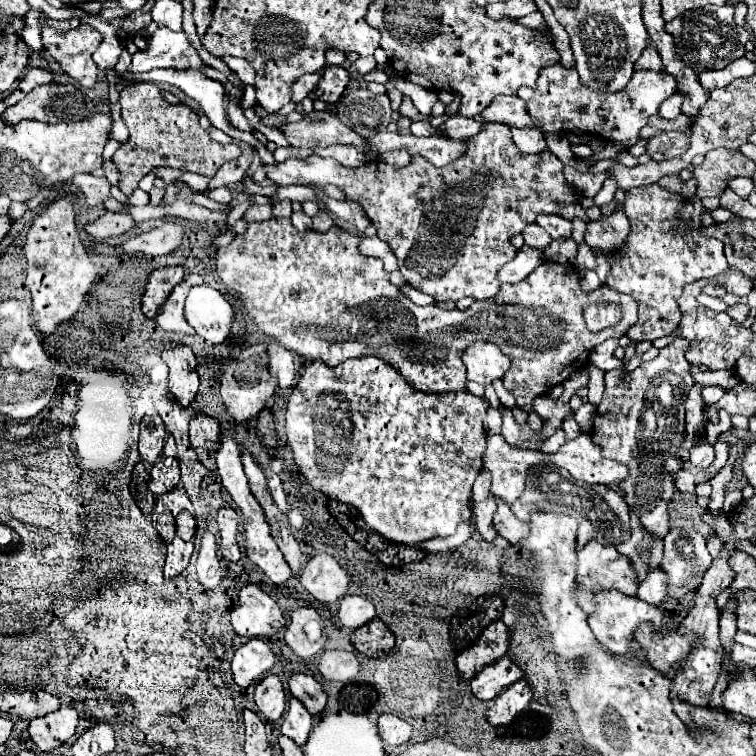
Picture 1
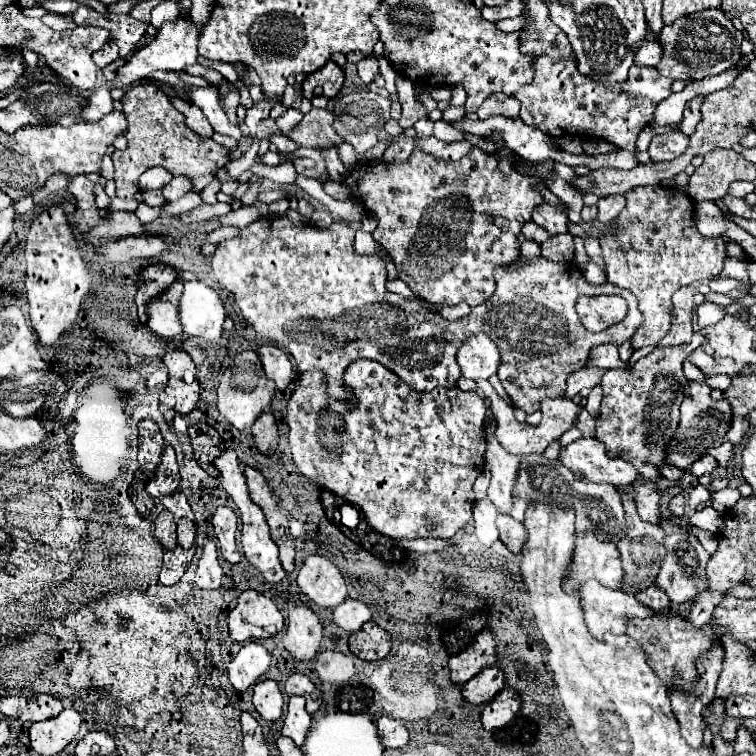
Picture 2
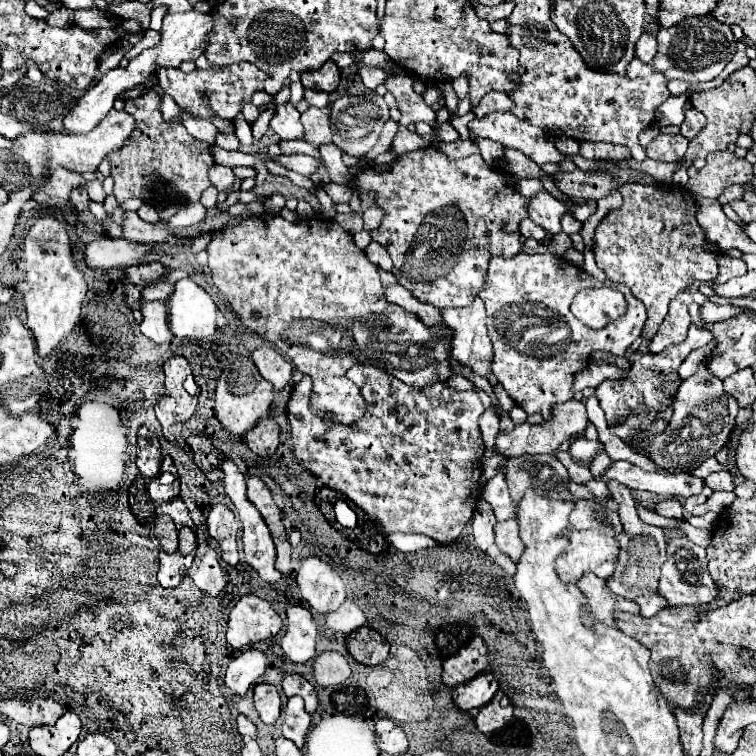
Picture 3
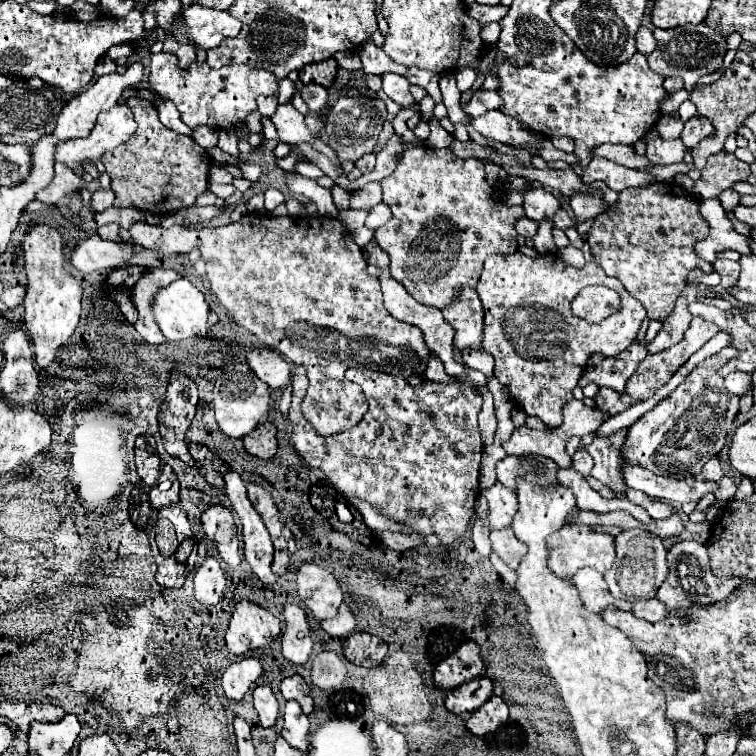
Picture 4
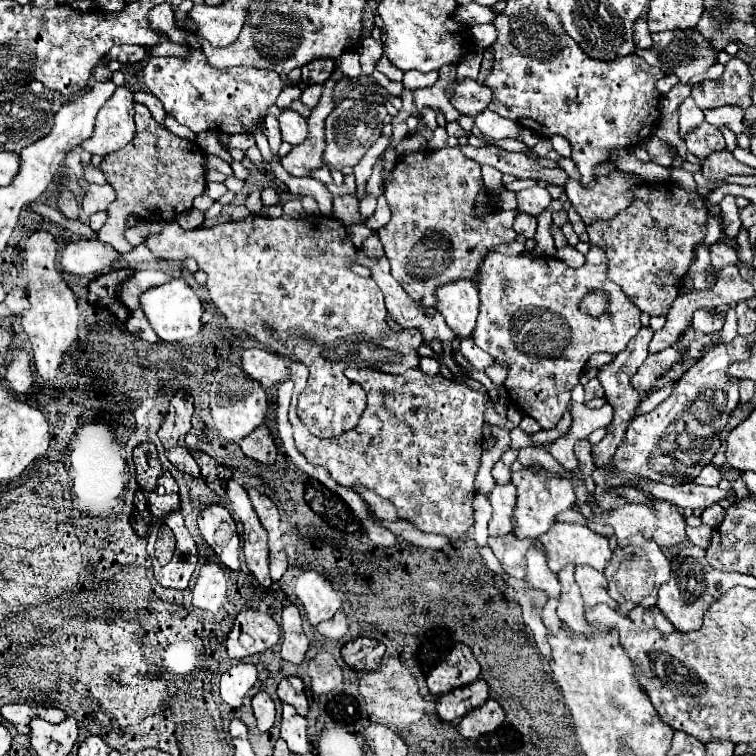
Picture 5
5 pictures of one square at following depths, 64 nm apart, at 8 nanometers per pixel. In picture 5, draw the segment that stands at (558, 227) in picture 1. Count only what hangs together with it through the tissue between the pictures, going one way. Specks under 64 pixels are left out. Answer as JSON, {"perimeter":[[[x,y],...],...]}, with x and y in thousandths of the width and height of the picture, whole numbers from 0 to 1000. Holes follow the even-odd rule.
{"perimeter":[[[704,246],[683,254],[683,265],[685,265],[685,278],[704,286],[712,286],[730,267],[725,251],[717,246]]]}

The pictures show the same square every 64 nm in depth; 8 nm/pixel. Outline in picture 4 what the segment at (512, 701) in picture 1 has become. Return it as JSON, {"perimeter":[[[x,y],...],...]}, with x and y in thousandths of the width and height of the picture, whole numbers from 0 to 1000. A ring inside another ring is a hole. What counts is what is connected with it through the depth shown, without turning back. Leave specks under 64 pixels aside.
{"perimeter":[[[651,921],[643,931],[638,931],[622,944],[622,950],[616,952],[616,966],[622,966],[630,974],[640,974],[646,968],[659,966],[669,955],[672,955],[669,929],[659,921]]]}

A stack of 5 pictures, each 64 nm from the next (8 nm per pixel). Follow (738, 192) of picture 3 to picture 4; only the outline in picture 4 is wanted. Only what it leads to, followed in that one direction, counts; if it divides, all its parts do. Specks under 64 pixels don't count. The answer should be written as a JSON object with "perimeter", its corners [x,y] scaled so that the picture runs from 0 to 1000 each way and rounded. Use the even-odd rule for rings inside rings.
{"perimeter":[[[958,251],[952,259],[950,259],[950,265],[952,265],[952,270],[955,270],[955,275],[960,278],[960,280],[971,280],[971,275],[976,272],[976,267],[979,267],[979,257],[974,257],[971,251]]]}

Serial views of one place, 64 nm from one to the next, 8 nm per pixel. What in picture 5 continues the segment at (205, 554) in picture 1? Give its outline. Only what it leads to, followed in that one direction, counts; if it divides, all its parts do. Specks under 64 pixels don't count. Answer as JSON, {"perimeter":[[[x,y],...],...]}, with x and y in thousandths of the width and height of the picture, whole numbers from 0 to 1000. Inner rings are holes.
{"perimeter":[[[272,743],[265,751],[259,775],[254,778],[259,780],[259,794],[254,794],[254,799],[259,804],[286,812],[299,796],[299,775],[302,775],[302,767],[296,754],[286,743]]]}

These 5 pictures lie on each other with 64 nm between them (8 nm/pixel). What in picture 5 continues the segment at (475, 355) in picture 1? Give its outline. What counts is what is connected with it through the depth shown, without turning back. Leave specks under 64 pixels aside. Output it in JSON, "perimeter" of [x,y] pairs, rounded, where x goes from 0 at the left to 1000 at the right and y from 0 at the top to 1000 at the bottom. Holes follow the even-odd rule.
{"perimeter":[[[601,370],[577,381],[577,407],[587,415],[590,429],[606,447],[624,444],[632,421],[632,384],[622,370]]]}

